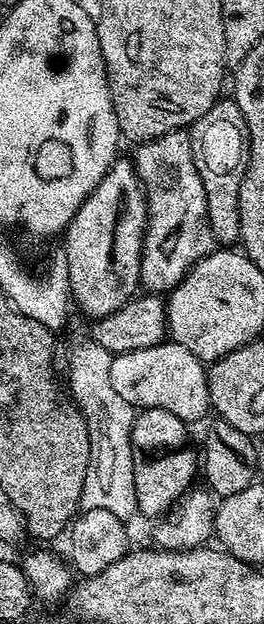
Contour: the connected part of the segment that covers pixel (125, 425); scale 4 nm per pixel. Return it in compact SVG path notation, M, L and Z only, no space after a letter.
M83 336L74 343L69 343L68 349L68 390L78 406L78 411L84 416L90 433L90 467L82 489L81 509L104 509L118 518L130 520L130 517L138 514L130 443L136 417L135 407L130 406L124 396L118 395L116 388L112 388L114 358L108 348L96 344L92 337Z

